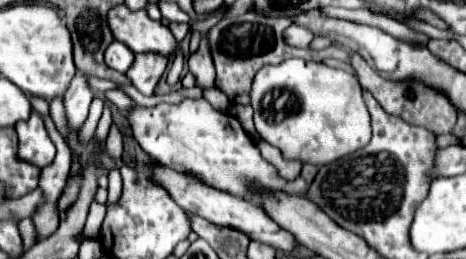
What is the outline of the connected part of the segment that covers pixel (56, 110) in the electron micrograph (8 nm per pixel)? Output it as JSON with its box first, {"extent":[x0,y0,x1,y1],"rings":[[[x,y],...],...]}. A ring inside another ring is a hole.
{"extent":[50,97,70,137],"rings":[[[56,97],[56,99],[50,103],[50,117],[52,117],[52,121],[56,123],[60,135],[62,135],[62,137],[68,137],[70,131],[68,131],[68,125],[66,125],[66,117],[64,117],[64,111],[62,111],[62,101],[60,101],[60,97]]]}

